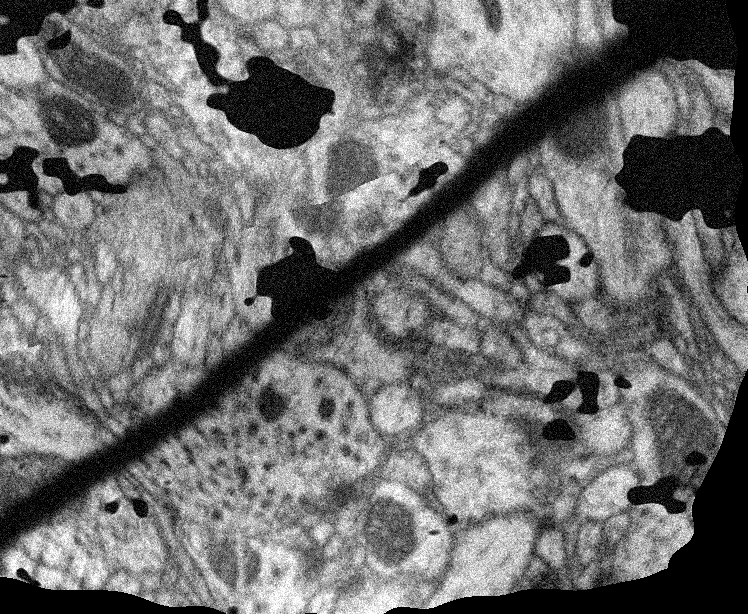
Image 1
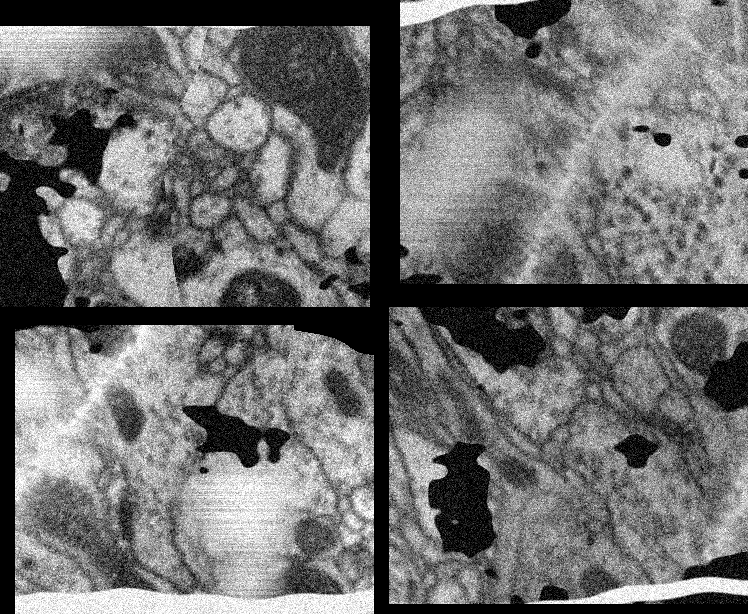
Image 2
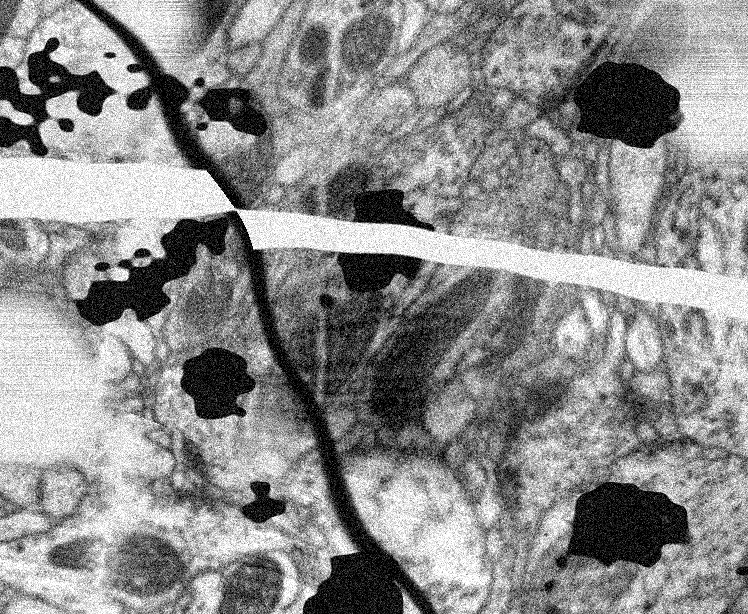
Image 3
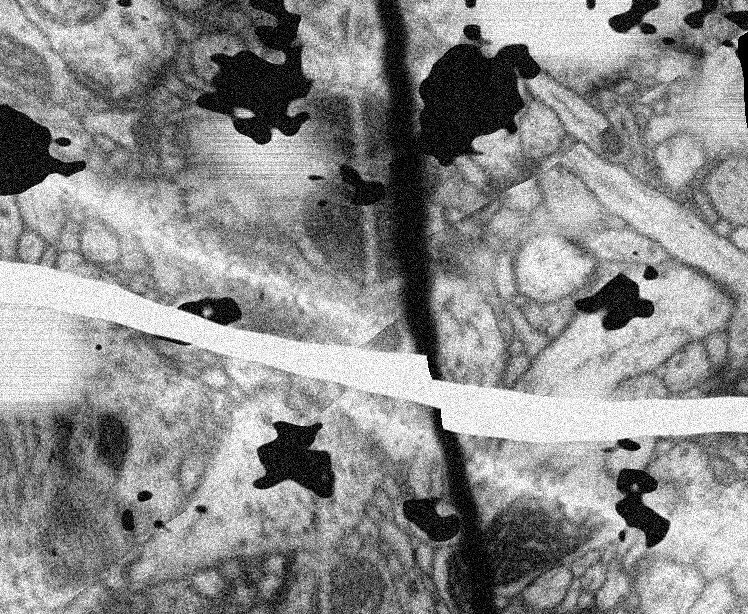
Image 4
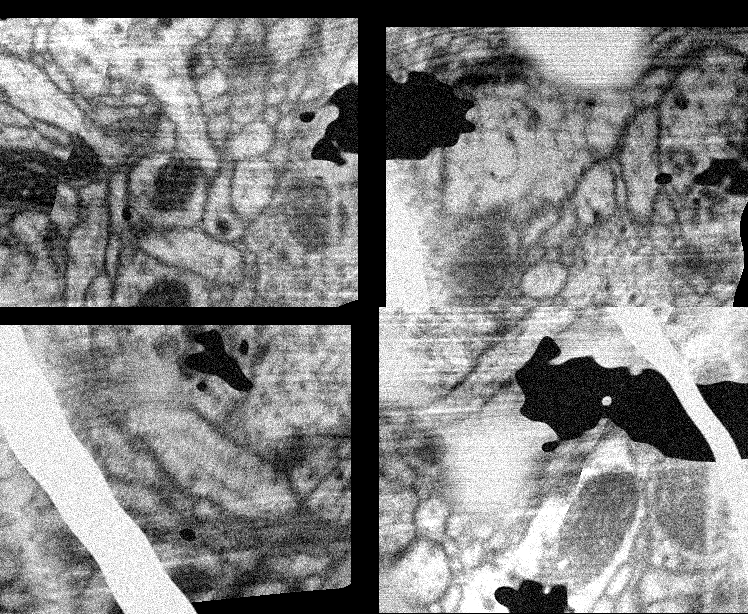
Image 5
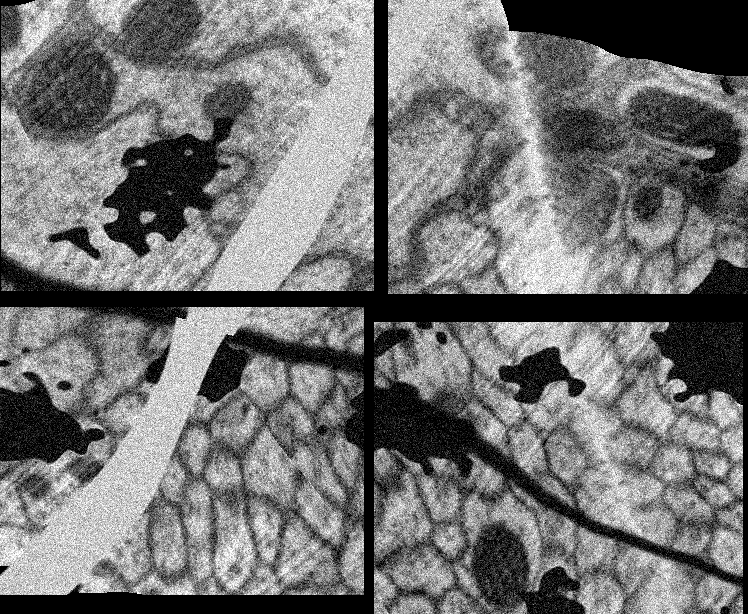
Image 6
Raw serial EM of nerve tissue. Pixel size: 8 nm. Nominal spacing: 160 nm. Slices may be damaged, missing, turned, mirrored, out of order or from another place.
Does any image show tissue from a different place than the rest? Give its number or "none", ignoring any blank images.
6

